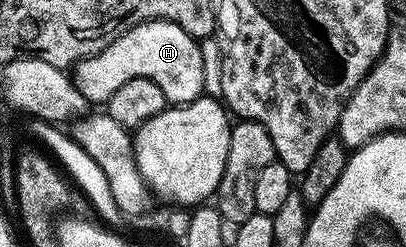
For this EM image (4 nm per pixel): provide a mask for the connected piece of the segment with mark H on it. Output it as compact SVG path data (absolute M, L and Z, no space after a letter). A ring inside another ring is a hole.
M141 20L119 33L93 56L73 68L73 83L88 105L106 105L117 86L133 78L149 78L163 91L168 105L188 104L204 95L203 50L200 41L171 20Z

